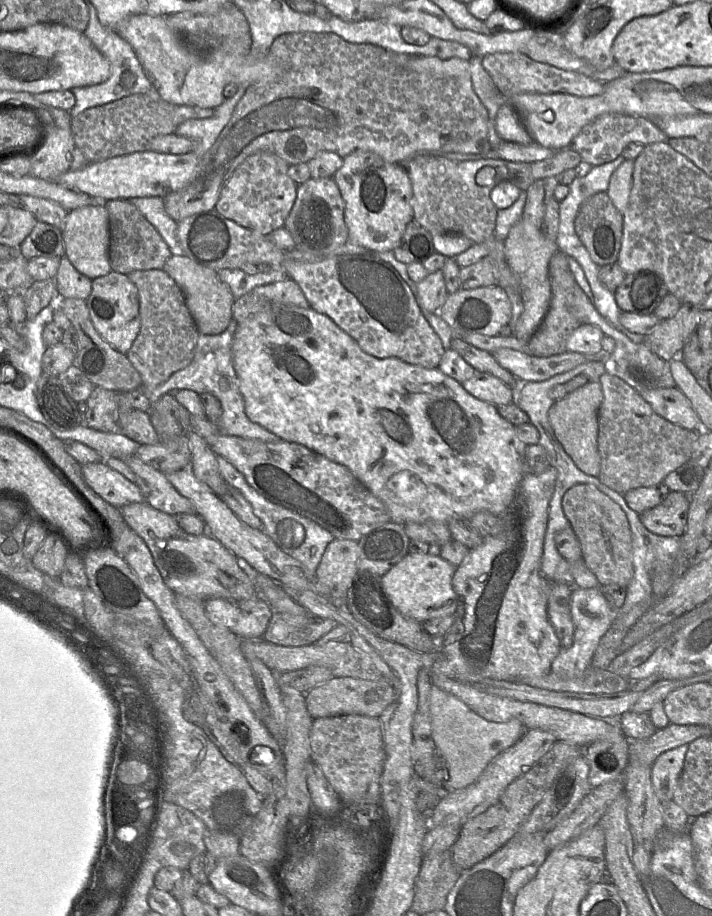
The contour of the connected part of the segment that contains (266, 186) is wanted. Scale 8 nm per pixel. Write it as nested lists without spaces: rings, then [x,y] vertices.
[[[259,152],[247,157],[223,185],[214,210],[240,226],[265,236],[284,228],[298,188],[298,184],[288,175],[289,166],[270,152]]]

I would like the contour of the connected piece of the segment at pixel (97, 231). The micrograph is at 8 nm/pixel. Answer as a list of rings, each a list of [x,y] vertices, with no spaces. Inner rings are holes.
[[[87,205],[68,211],[61,233],[65,256],[81,274],[93,280],[112,271],[109,260],[109,216],[104,205]]]

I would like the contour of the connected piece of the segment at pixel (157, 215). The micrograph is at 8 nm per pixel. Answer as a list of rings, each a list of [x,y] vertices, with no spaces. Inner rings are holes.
[[[138,197],[125,200],[135,205],[157,229],[173,255],[185,255],[177,238],[178,222],[165,211],[164,197]]]

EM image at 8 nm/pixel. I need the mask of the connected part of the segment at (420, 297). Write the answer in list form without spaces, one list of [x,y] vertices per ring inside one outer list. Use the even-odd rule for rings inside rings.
[[[442,270],[428,274],[416,285],[416,298],[423,315],[439,313],[448,295]]]

